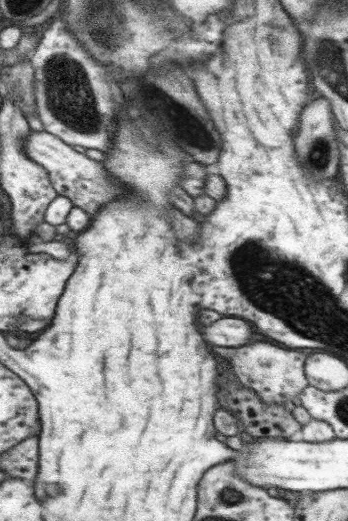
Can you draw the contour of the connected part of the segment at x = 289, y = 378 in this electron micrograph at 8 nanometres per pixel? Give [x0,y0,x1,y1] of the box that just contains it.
[212,341,308,404]

